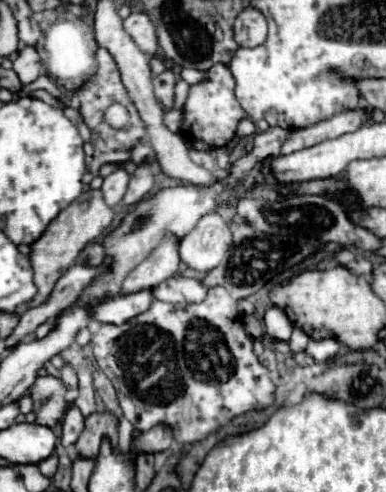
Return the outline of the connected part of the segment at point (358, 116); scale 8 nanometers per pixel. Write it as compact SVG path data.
M344 111L338 113L326 121L320 121L316 125L304 127L294 131L294 137L290 137L282 149L282 153L292 153L292 151L300 151L312 145L318 145L322 141L328 139L336 139L340 135L352 133L356 131L362 123L366 121L366 111Z

